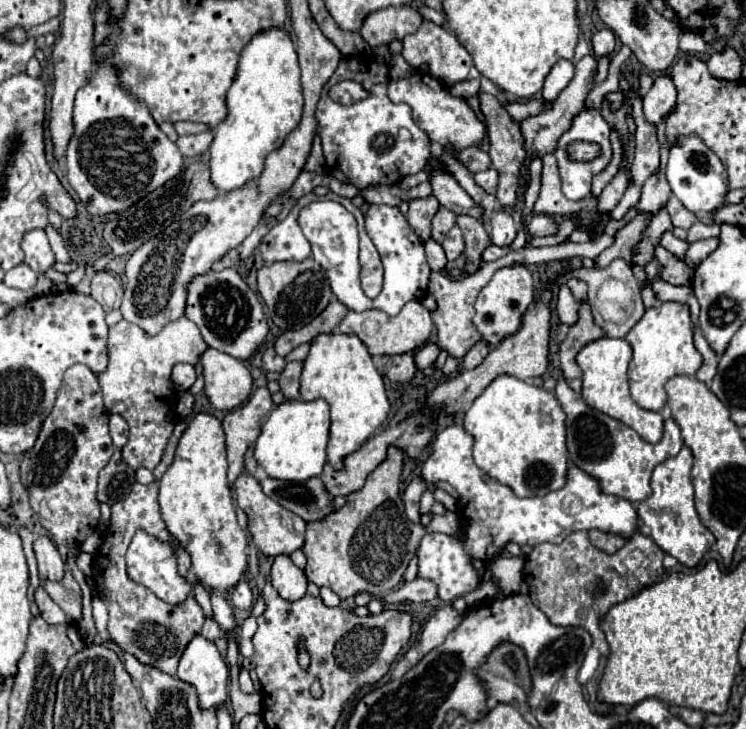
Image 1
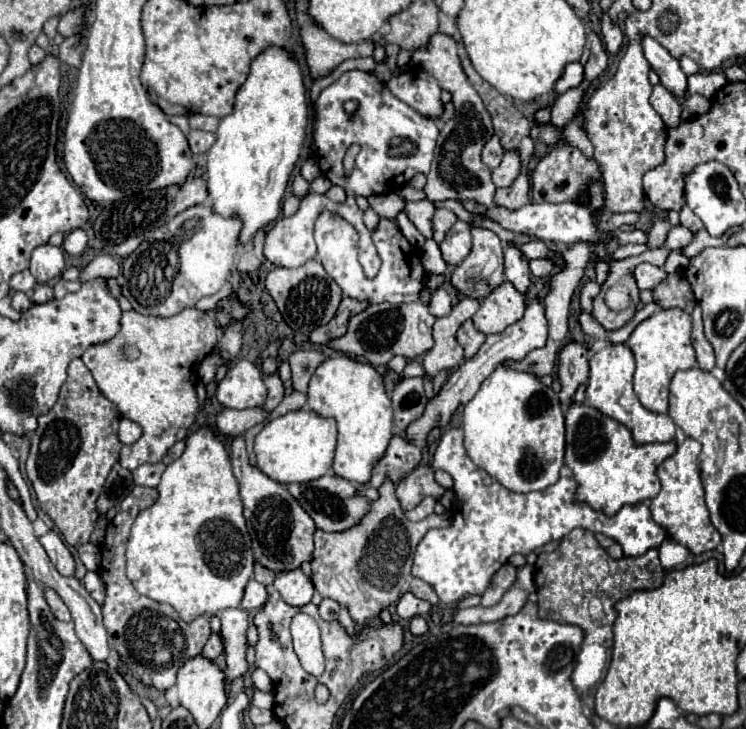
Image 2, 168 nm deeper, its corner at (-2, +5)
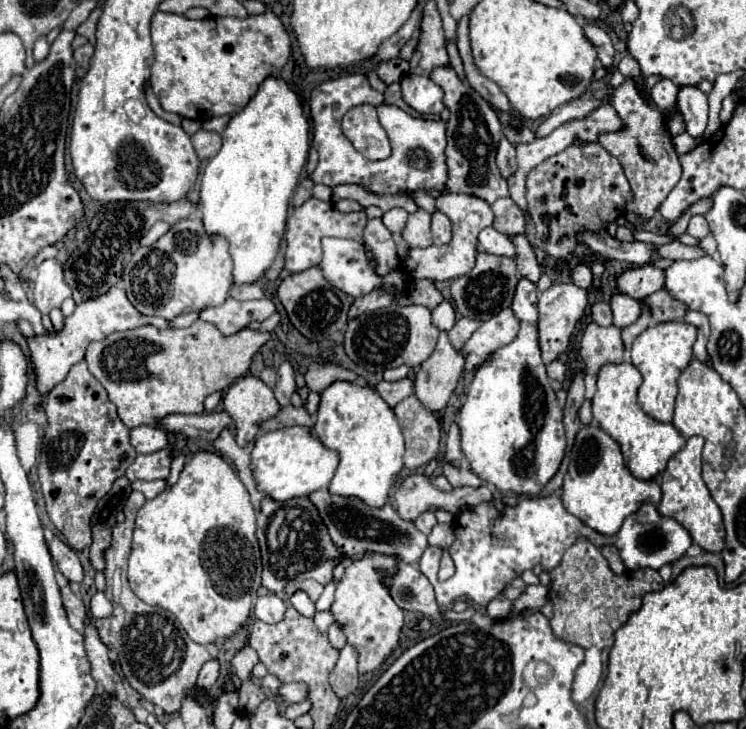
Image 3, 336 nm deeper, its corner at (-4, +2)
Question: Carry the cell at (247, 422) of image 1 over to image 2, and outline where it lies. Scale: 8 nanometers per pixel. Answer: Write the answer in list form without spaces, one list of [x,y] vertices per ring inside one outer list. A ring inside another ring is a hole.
[[[278,374],[266,376],[264,384],[268,388],[268,396],[266,396],[266,402],[264,402],[262,408],[264,410],[272,410],[272,408],[276,408],[282,402],[282,398],[284,398],[284,386],[282,386],[282,380],[280,380]]]

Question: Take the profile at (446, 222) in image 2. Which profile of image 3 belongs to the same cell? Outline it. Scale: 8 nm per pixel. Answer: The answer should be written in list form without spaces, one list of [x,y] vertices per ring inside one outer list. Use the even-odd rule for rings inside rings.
[[[436,211],[432,215],[432,241],[434,245],[446,245],[452,239],[452,229],[450,229],[450,219]]]

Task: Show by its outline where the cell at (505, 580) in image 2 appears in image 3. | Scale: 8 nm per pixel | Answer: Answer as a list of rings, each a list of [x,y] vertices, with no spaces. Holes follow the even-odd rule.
[[[500,595],[500,597],[496,597],[492,603],[488,603],[486,613],[488,613],[488,617],[492,617],[492,619],[506,619],[506,617],[512,613],[512,601]]]

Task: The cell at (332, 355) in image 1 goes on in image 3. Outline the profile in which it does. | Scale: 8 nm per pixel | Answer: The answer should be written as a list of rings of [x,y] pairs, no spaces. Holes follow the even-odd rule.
[[[336,381],[328,389],[322,391],[314,433],[324,447],[336,451],[340,457],[340,465],[336,469],[334,479],[330,481],[328,491],[340,497],[358,497],[368,507],[384,507],[390,497],[390,489],[394,487],[394,481],[398,479],[398,473],[404,469],[404,461],[402,461],[404,437],[402,437],[398,419],[394,411],[388,407],[388,403],[370,385],[360,387],[356,383]]]

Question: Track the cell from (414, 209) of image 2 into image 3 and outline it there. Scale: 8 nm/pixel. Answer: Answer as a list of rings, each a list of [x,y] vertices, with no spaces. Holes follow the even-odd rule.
[[[418,209],[408,215],[408,223],[402,231],[402,239],[408,243],[410,249],[418,247],[430,247],[432,235],[430,235],[430,213],[424,209]]]

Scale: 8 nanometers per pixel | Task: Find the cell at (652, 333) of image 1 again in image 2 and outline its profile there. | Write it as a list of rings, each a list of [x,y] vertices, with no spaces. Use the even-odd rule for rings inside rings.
[[[680,308],[658,310],[644,322],[636,326],[636,330],[628,338],[628,348],[636,356],[636,372],[634,372],[634,392],[640,404],[652,412],[668,412],[668,384],[676,370],[688,370],[696,366],[696,352],[692,346],[692,320],[690,314]]]

